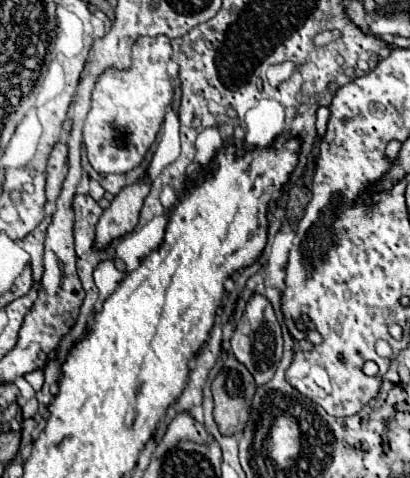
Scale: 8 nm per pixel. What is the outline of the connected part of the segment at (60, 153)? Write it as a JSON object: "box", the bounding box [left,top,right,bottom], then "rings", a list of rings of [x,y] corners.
{"box":[47,142,67,200],"rings":[[[61,142],[53,148],[47,162],[47,200],[59,196],[59,188],[67,176],[67,144]]]}

